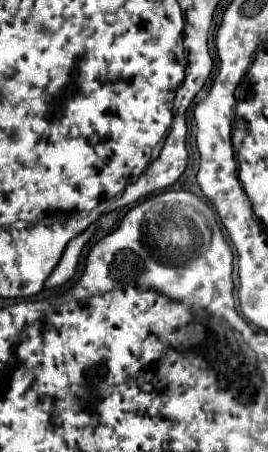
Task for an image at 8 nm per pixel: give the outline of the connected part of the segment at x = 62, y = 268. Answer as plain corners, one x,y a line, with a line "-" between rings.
91,224
83,234
75,236
69,244
67,244
67,250
61,258
61,262
57,264
57,268
53,270
53,274
47,278
45,282
45,290
51,290
51,288
57,288
57,286
63,286
67,280
71,280
77,272
77,264
79,264
79,256
83,252
83,246
89,242
89,238
97,232
97,224

